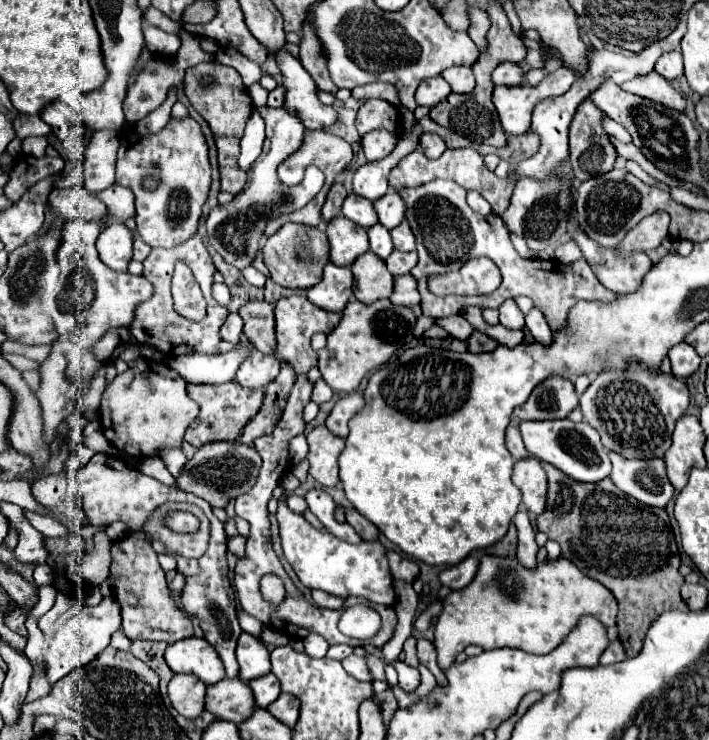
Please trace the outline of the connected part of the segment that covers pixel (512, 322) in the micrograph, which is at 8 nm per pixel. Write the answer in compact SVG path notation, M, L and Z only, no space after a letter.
M506 300L506 302L498 308L498 312L500 312L500 324L502 324L502 326L506 326L506 328L516 328L516 330L524 328L524 314L520 312L520 308L516 306L514 300Z

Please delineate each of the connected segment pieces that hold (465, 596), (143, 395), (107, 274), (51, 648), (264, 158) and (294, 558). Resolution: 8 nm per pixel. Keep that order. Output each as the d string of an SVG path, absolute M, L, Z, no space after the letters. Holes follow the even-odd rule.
M484 554L474 580L466 588L450 592L442 606L434 632L442 670L450 668L456 654L468 644L478 644L484 650L510 646L524 652L550 652L570 634L580 616L590 614L604 626L614 626L618 614L614 594L600 582L586 578L562 556L556 562L538 562L534 570L528 570L516 556Z
M134 360L128 364L128 370L124 374L118 374L104 390L102 404L100 404L100 428L108 442L136 458L148 458L148 456L160 456L166 448L180 448L184 440L186 428L194 422L198 416L198 404L190 400L186 392L186 382L178 378L178 372L170 370L164 364L156 364L150 360Z
M110 214L98 222L86 222L82 218L70 220L62 228L60 246L56 250L56 262L60 266L60 294L42 296L44 312L54 320L60 338L52 346L52 354L40 368L42 384L36 392L42 408L44 442L52 444L58 426L74 414L82 394L88 390L90 380L100 370L94 360L92 346L104 336L108 328L124 326L134 320L134 306L148 300L154 294L152 282L144 276L132 276L128 272L116 272L108 268L96 250L96 238L106 228Z
M57 592L55 603L46 612L52 623L46 628L40 629L44 638L44 662L46 666L46 678L50 684L58 682L72 670L90 664L98 654L106 650L110 644L110 636L122 628L122 616L120 616L120 604L116 598L110 598L110 602L100 602L100 606L90 608L82 605L70 596ZM67 612L67 618L62 615Z
M258 108L262 118L266 120L266 140L264 140L264 150L252 164L248 172L248 182L240 194L234 196L232 202L228 204L218 204L212 208L206 228L208 228L208 242L222 254L222 258L236 266L238 270L244 270L252 266L256 252L260 248L260 240L264 238L264 228L266 222L272 218L278 218L280 214L290 214L296 212L298 208L306 206L324 186L324 174L308 174L298 186L286 186L278 180L276 168L282 164L282 160L292 154L294 150L300 148L304 130L298 118L292 114L286 114L284 108Z
M280 498L278 502L276 520L280 528L284 556L306 588L318 588L338 598L358 596L358 598L366 598L372 604L394 606L396 602L394 580L388 568L386 548L380 542L348 544L340 538L334 538L334 534L330 534L328 530L314 528L304 516L294 514L286 506L284 498Z

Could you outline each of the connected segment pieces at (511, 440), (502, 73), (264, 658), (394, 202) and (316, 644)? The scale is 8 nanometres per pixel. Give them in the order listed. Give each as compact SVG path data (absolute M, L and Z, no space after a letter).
M510 422L510 426L506 428L506 446L510 450L510 454L514 456L514 460L524 460L528 458L528 450L522 442L522 436L518 434L518 424L516 422Z
M502 62L496 66L492 80L494 80L494 85L518 86L524 80L524 70L518 64Z
M242 632L238 638L236 658L240 664L240 680L248 682L252 678L260 678L270 672L270 652L266 644L262 644L256 636Z
M390 190L388 194L384 194L382 198L378 198L374 202L374 210L378 212L378 218L380 218L380 224L386 226L388 230L396 228L402 220L404 220L404 200L400 198L398 192Z
M310 633L303 639L304 650L310 658L322 658L330 647L329 643L319 634Z

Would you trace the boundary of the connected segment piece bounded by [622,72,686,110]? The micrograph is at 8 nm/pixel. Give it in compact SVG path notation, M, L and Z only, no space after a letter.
M650 72L646 76L638 76L630 82L624 82L622 88L626 92L638 94L638 96L648 98L652 102L662 102L662 106L670 106L674 110L686 108L684 96L666 78L662 78L658 72Z

